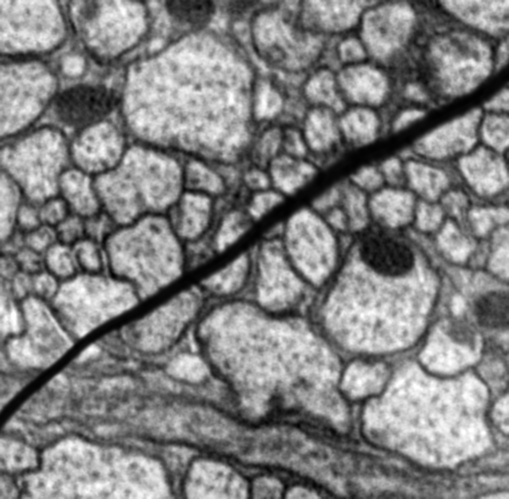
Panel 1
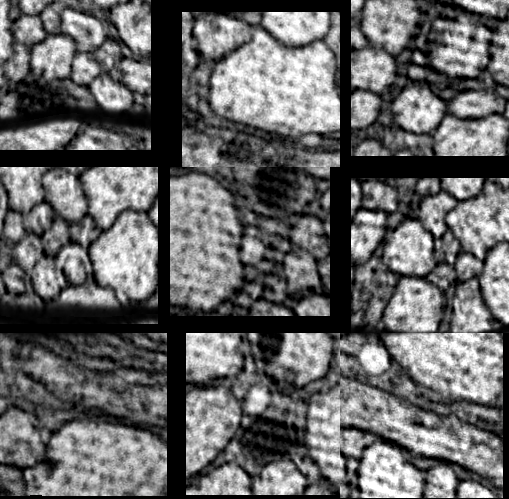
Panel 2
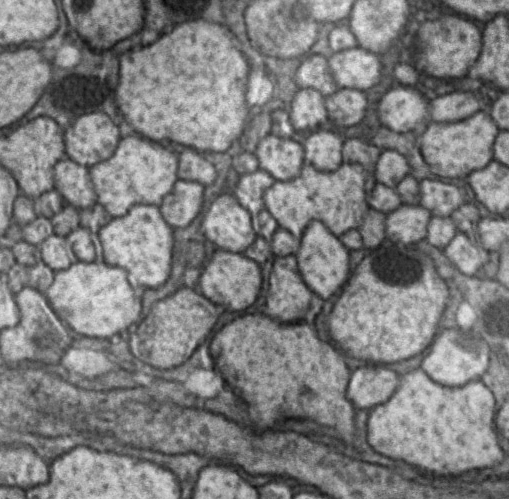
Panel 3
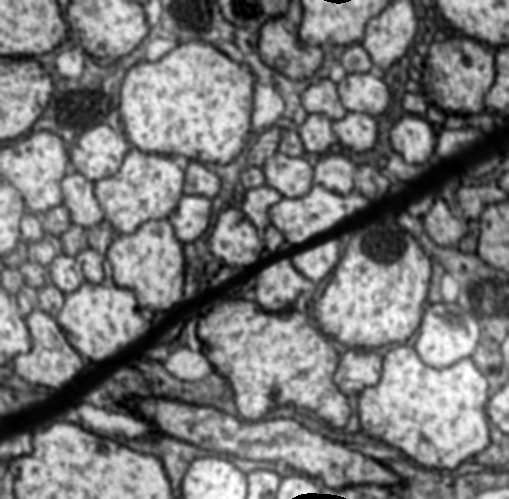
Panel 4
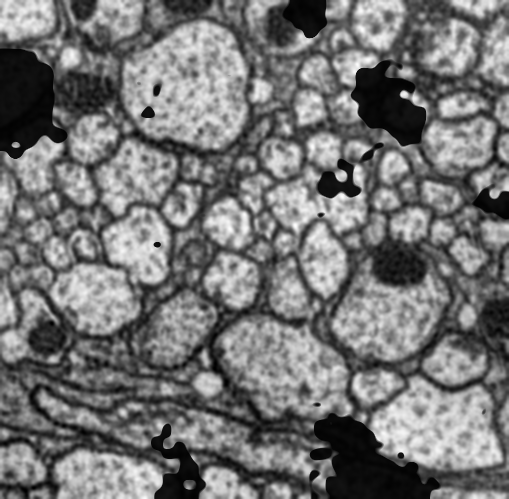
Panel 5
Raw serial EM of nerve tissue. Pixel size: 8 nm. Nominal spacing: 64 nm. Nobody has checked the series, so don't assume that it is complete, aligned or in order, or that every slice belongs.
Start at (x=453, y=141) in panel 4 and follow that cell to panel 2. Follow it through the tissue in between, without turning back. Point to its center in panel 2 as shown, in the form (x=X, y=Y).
(x=472, y=104)

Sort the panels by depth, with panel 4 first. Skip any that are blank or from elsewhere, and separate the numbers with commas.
4, 1, 3, 5, 2

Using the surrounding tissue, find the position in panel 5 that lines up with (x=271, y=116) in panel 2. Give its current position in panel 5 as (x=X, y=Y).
(x=429, y=454)

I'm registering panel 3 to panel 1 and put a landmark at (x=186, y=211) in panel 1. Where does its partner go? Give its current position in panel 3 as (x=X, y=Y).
(x=177, y=199)

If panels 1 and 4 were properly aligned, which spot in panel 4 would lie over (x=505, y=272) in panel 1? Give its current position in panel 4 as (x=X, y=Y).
(x=498, y=256)

